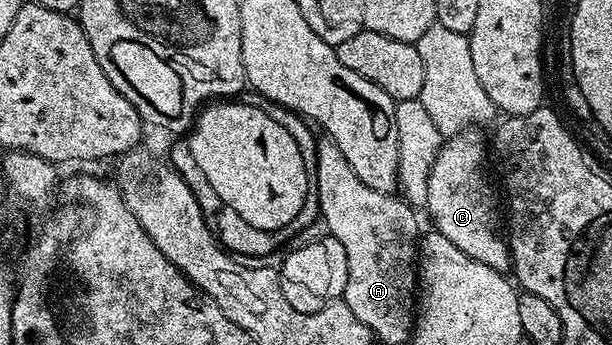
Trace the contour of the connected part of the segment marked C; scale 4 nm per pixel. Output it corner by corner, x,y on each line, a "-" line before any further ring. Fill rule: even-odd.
477,128
464,130
442,145
427,180
424,209
433,217
432,229
447,236
459,252
467,252
471,260
479,260
479,264
487,264
487,268
505,272
511,266
509,244
506,235
497,231
497,198
492,184
485,182
487,138
480,132

